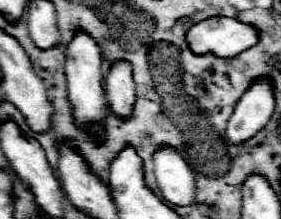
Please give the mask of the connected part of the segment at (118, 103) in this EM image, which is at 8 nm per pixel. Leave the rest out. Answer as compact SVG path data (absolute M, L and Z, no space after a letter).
M127 61L113 63L105 79L105 89L111 115L127 119L133 113L135 105L135 81L131 77L131 67Z

